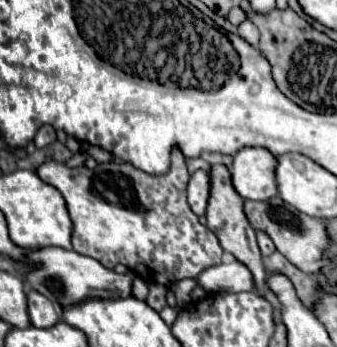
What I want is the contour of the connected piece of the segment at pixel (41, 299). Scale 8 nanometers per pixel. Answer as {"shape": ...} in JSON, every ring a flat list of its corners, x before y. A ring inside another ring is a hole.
{"shape":[[29,290,27,298,29,298,29,318,35,328,49,328,59,322,59,316,49,298,35,290]]}

